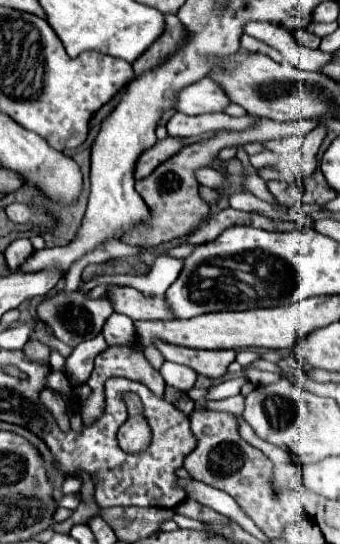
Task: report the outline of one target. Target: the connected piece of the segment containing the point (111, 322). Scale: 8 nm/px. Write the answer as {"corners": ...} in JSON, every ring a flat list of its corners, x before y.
{"corners":[[112,314,102,330,108,346,126,346,126,348,140,348,136,346,136,326,124,314]]}

